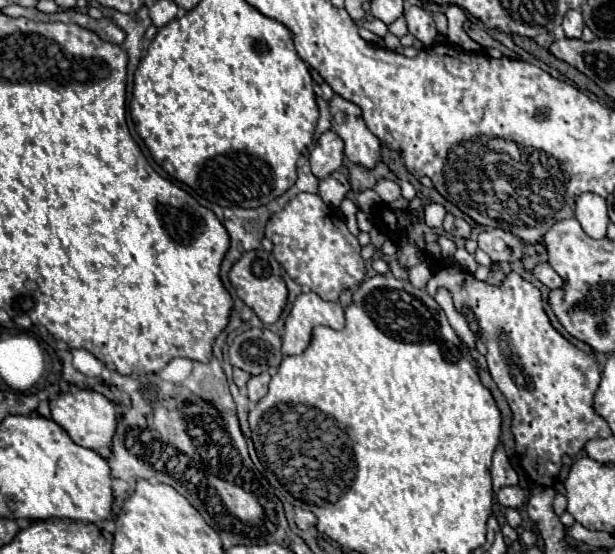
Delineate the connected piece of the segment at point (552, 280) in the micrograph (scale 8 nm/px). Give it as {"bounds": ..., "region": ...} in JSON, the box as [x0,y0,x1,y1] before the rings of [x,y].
{"bounds":[533,262,563,288],"region":[[[537,262],[535,268],[533,268],[533,276],[539,282],[543,282],[547,288],[559,288],[559,286],[563,286],[561,276],[547,262]]]}

